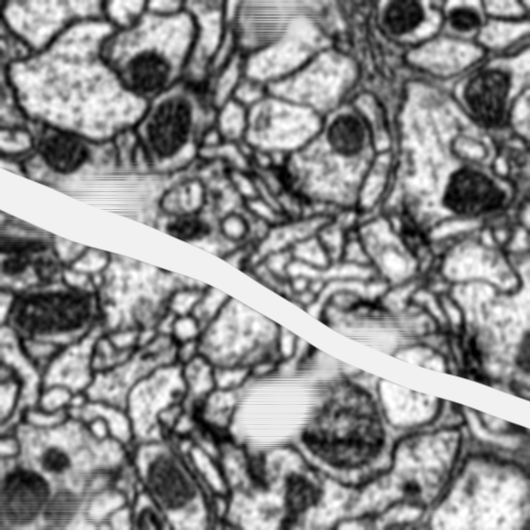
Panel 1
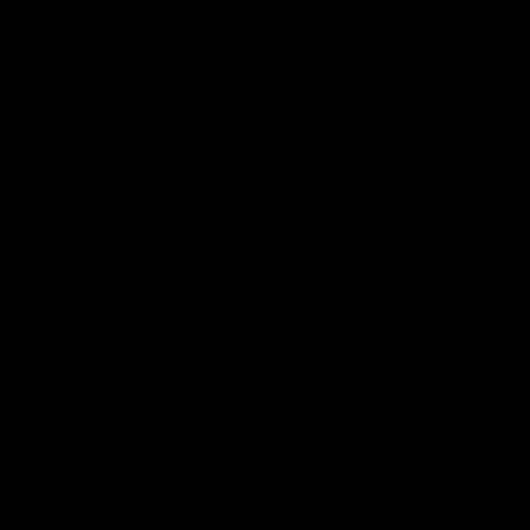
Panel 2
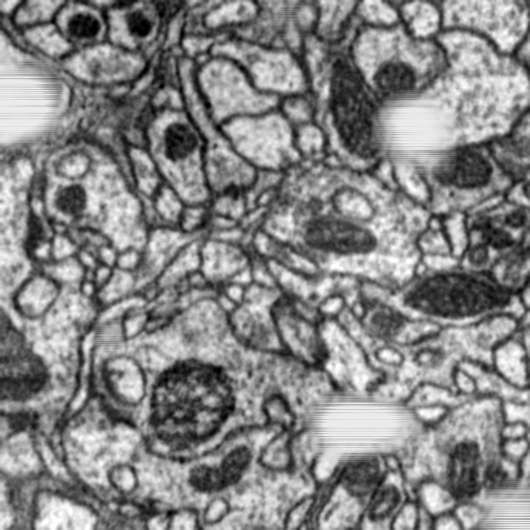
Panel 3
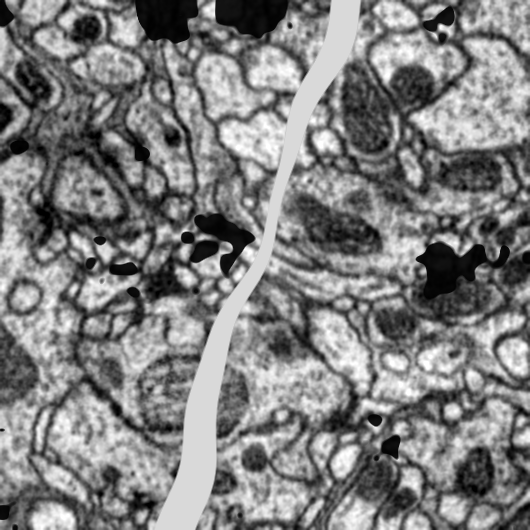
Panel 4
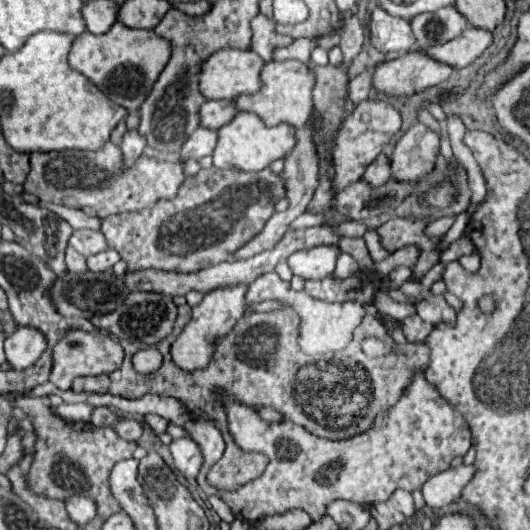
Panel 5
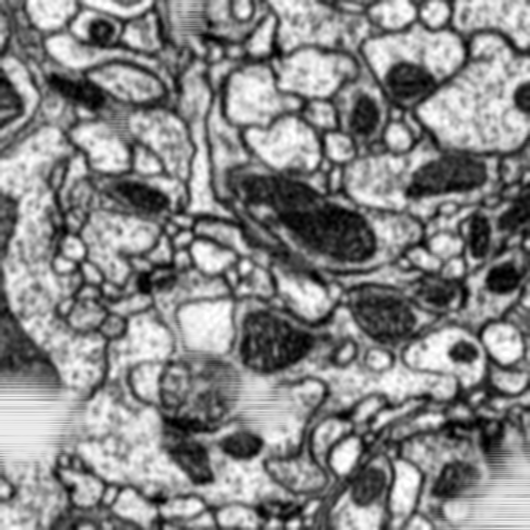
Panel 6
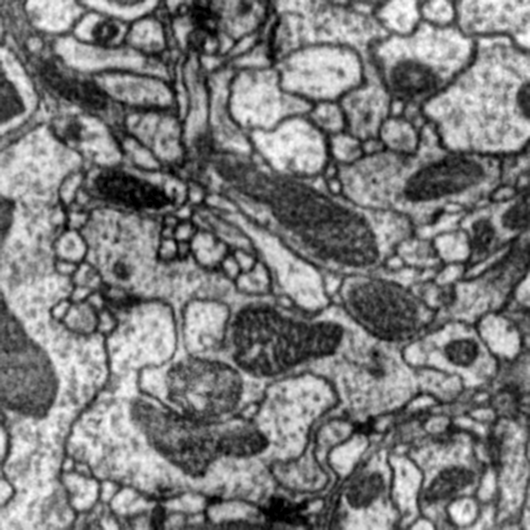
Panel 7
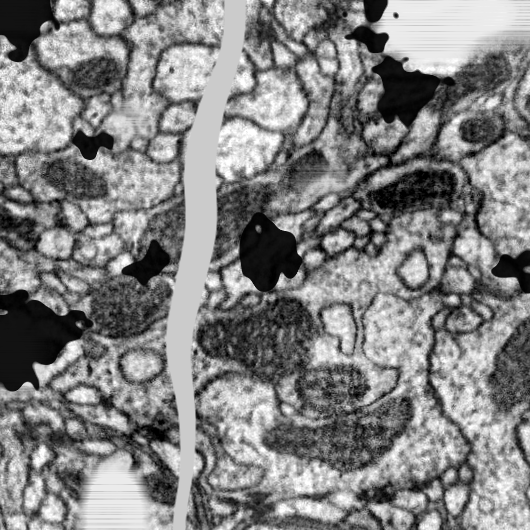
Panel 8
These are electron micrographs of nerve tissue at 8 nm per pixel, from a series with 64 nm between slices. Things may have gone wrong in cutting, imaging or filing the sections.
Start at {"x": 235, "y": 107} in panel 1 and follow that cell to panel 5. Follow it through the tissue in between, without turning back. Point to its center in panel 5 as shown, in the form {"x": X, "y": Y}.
{"x": 202, "y": 142}

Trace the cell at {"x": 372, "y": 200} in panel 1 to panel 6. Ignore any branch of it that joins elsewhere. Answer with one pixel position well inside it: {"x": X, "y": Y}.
{"x": 108, "y": 153}

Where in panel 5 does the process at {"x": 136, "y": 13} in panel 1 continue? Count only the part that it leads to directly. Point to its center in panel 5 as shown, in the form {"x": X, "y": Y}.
{"x": 100, "y": 15}

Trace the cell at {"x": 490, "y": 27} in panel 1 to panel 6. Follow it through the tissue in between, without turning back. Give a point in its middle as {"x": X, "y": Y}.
{"x": 70, "y": 53}

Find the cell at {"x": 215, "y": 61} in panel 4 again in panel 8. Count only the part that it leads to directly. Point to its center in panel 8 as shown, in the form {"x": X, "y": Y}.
{"x": 279, "y": 103}

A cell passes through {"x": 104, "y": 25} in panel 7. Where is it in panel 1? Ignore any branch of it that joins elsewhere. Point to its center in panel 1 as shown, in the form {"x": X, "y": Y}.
{"x": 464, "y": 15}

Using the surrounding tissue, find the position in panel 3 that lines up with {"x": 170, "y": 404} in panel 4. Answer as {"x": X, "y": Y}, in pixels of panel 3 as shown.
{"x": 185, "y": 408}

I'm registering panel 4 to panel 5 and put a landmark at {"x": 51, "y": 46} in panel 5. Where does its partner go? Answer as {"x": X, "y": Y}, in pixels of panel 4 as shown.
{"x": 493, "y": 50}

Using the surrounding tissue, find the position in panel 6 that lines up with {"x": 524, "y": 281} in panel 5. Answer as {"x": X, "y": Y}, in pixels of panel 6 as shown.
{"x": 5, "y": 281}

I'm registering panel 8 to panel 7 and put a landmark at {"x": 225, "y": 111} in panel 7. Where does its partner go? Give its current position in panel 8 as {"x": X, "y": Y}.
{"x": 313, "y": 112}

